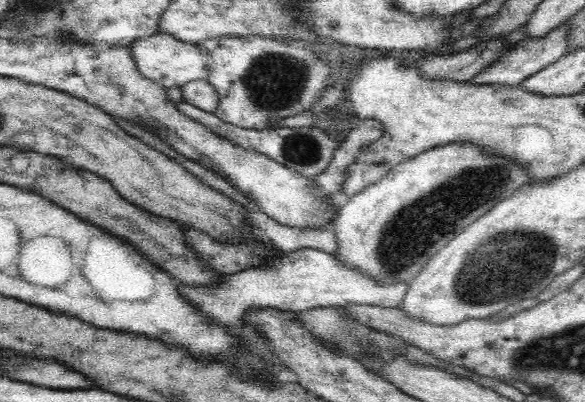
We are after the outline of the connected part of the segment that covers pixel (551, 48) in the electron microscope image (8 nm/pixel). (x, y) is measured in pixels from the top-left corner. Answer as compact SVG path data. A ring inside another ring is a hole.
M562 24L542 39L528 39L513 45L506 53L503 53L493 64L483 70L468 82L472 84L498 84L502 86L518 86L530 75L544 67L548 67L558 58L566 54L567 25Z

